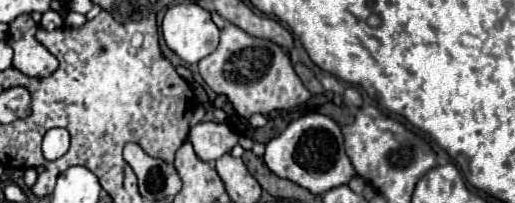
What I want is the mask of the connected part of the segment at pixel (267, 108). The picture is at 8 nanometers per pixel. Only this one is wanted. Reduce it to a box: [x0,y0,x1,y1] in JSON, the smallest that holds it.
[198,23,310,117]

